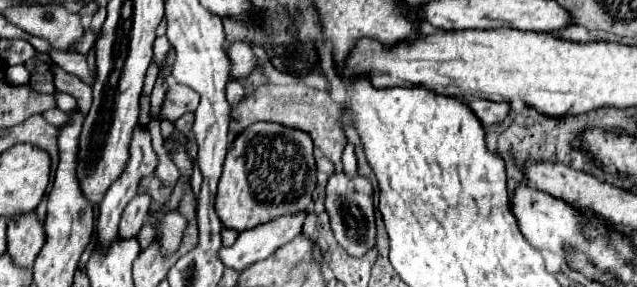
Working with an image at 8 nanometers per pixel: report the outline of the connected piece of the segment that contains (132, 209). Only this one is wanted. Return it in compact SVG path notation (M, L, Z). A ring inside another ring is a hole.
M137 193L123 211L123 217L119 223L119 235L121 237L137 235L147 217L147 211L149 211L149 193Z

